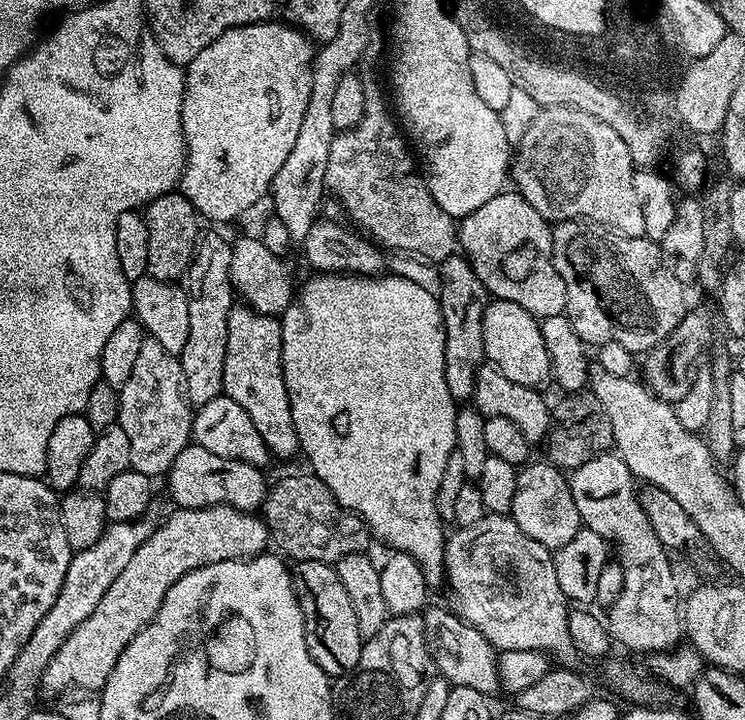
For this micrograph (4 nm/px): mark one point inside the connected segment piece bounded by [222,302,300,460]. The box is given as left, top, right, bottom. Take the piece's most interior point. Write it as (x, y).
(253, 375)

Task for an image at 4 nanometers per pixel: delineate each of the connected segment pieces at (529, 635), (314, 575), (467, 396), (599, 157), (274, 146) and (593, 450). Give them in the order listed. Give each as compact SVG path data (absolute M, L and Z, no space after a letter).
M485 514L481 520L478 522L474 522L474 526L466 526L465 528L456 528L455 531L447 537L446 540L446 547L444 549L444 566L446 569L446 580L447 583L452 583L452 604L451 607L454 609L457 616L461 617L466 624L472 624L478 631L484 634L487 640L492 643L493 648L497 650L503 650L505 652L509 652L510 650L538 650L539 652L547 652L551 654L553 657L556 656L561 665L568 666L571 665L573 662L572 659L577 659L578 653L574 645L572 645L572 635L568 632L568 614L570 611L570 601L568 601L565 596L562 594L562 586L558 586L558 574L554 574L554 562L552 561L553 553L547 548L546 546L542 546L542 542L534 542L534 538L528 537L526 534L522 534L522 530L518 530L518 526L516 525L513 520L511 520L507 515L504 514Z
M298 560L291 565L292 589L298 598L302 618L306 626L306 646L308 652L322 666L330 678L339 678L358 666L362 647L362 637L358 630L358 618L354 614L354 605L338 578L335 567L322 562Z
M454 254L439 261L438 268L440 268L438 299L446 338L444 347L446 386L450 389L453 400L468 402L476 395L476 371L486 360L482 342L482 318L490 297L482 282L478 280L478 274L474 274L470 262L463 255Z
M566 105L544 108L536 123L530 122L518 145L510 180L542 218L549 222L579 220L615 230L622 236L643 236L646 222L634 194L634 165L626 142L594 114Z
M272 23L226 30L186 66L180 107L186 159L178 188L203 219L205 216L224 224L250 211L263 196L265 199L298 138L298 129L306 115L306 102L310 102L314 44L291 23Z
M591 390L573 392L560 399L564 400L554 404L554 423L546 437L547 463L561 470L571 470L590 458L611 453L616 442L614 426L610 426L610 414L606 414L606 406L602 406L600 399Z

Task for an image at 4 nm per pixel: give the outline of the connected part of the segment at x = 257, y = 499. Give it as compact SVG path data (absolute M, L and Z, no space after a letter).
M189 442L169 466L166 481L176 508L209 508L215 504L228 504L243 512L255 513L263 505L270 487L269 481L264 481L264 475L252 464L234 458L218 458L218 454L206 450L206 446Z

